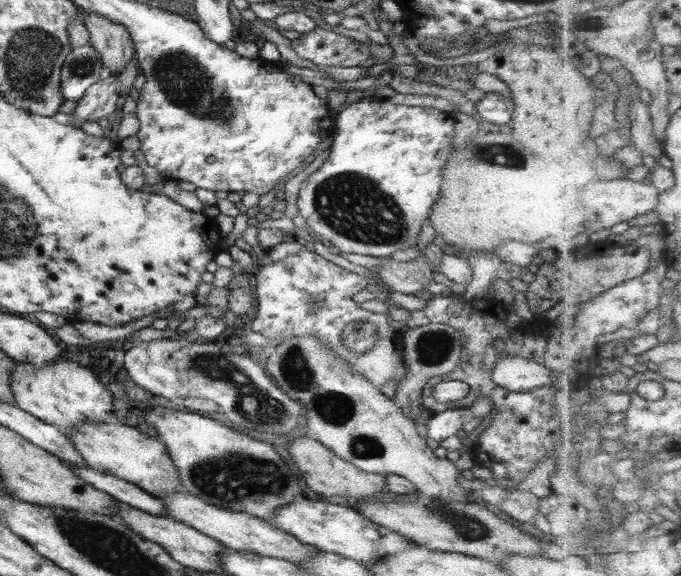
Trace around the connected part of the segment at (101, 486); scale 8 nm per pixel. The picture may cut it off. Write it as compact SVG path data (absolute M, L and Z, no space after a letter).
M86 465L70 467L79 478L91 484L95 489L106 492L120 503L130 505L153 516L167 517L164 502L158 500L155 495L142 490L138 485L117 476L94 470L94 468L86 467Z

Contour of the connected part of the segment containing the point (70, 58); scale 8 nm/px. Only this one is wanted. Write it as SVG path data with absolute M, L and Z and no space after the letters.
M90 44L71 47L61 68L60 84L64 101L78 101L86 89L98 83L104 75L102 59Z

